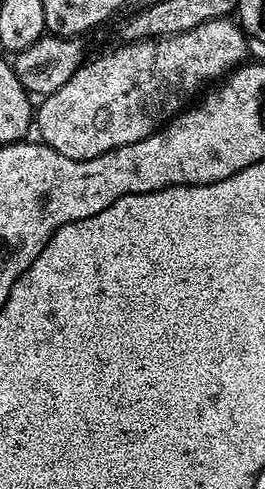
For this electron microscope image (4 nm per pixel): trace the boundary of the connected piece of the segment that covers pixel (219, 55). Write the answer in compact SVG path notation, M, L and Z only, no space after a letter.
M229 18L208 20L177 36L126 43L94 64L82 63L59 90L44 97L35 108L35 132L47 147L76 160L139 142L164 128L202 89L238 67L246 59L245 43L240 23Z

